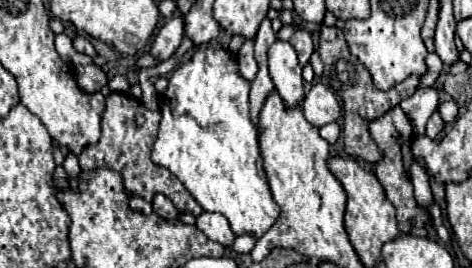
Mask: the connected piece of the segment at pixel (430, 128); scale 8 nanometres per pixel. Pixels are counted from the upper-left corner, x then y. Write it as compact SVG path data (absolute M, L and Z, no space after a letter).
M435 113L435 115L429 119L429 123L427 123L427 135L429 135L429 137L437 137L437 135L443 131L443 127L445 127L445 123L443 123L441 115Z

